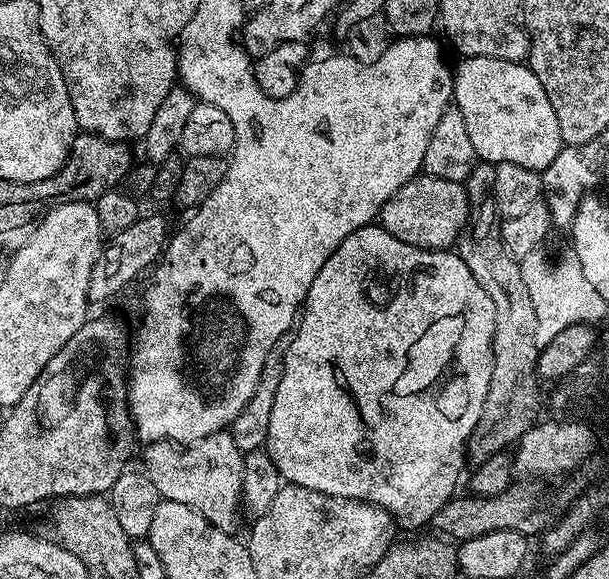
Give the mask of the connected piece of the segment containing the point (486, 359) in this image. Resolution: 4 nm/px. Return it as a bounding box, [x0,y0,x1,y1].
[265,224,493,530]

